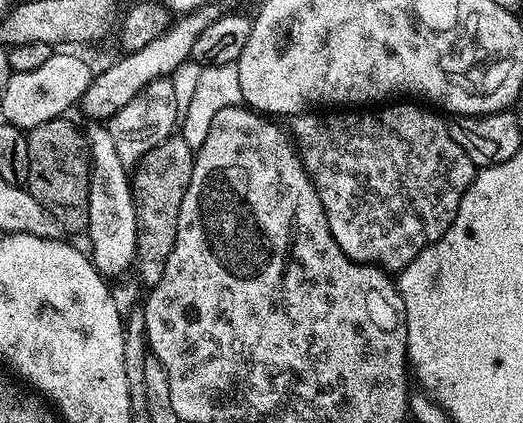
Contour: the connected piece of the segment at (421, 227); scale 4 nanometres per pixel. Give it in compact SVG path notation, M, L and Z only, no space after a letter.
M392 102L387 106L373 107L371 110L328 110L325 111L328 112L325 116L316 116L320 114L308 110L291 121L291 139L295 143L296 151L300 153L304 169L312 179L312 185L316 188L318 198L322 202L322 210L326 214L326 222L330 226L330 234L334 234L334 242L338 242L341 250L352 260L357 260L359 264L375 264L377 268L383 268L389 274L399 274L423 248L438 242L438 238L442 238L442 234L446 234L446 230L458 214L458 206L462 202L466 190L472 184L478 171L476 165L472 163L472 159L466 154L466 150L462 150L462 146L458 146L458 142L454 142L448 124L440 121L435 116L435 114L437 115L435 111L429 110L427 107L419 108L419 106L424 107L416 102Z

